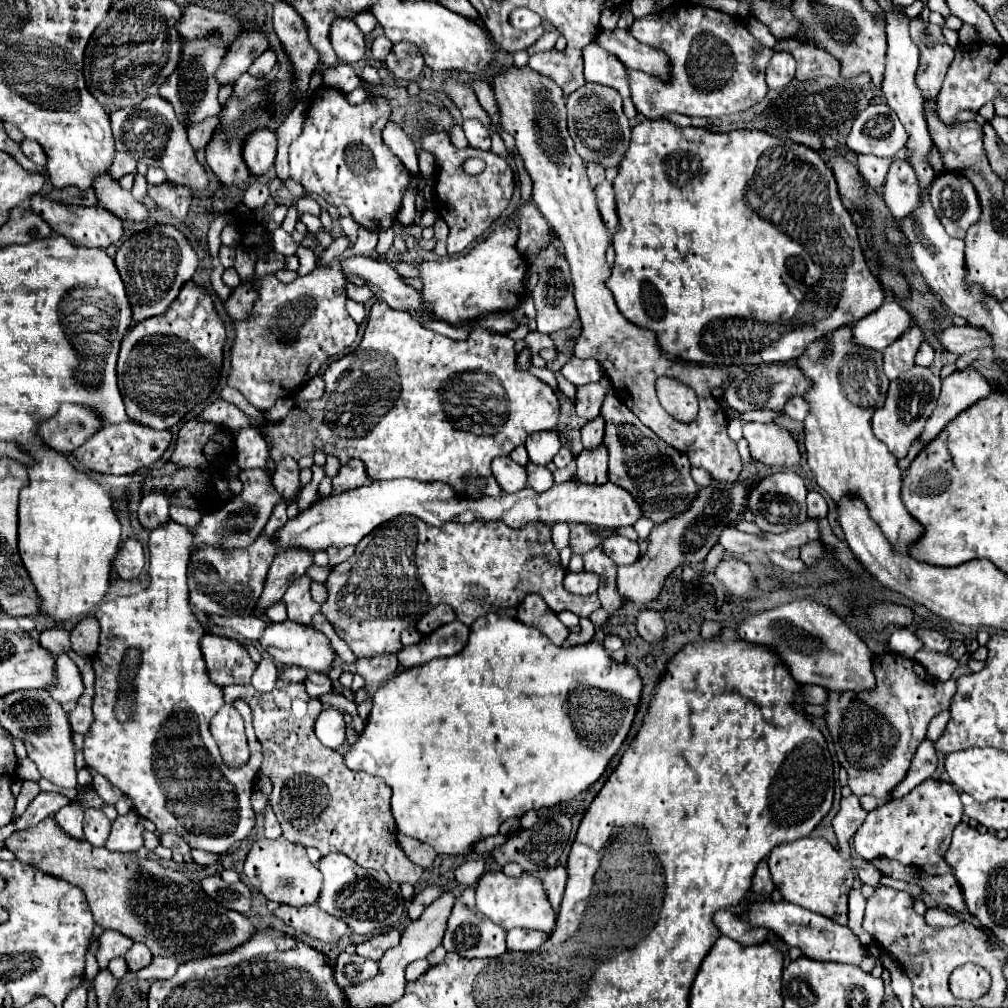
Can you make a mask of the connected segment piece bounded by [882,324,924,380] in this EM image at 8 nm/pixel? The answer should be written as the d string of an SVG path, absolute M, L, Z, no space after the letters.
M912 324L902 338L894 340L882 354L884 354L884 374L890 380L896 380L902 372L910 370L914 366L914 356L918 352L918 346L924 340L924 332L918 324Z

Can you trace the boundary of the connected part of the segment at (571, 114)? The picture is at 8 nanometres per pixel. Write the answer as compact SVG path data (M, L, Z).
M584 84L568 96L568 130L584 162L598 162L604 168L620 166L630 146L630 122L622 112L622 98L616 90L598 84Z

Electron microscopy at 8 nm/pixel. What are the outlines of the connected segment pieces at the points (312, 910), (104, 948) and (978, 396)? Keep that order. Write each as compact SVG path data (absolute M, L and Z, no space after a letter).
M282 904L274 910L274 916L280 918L286 926L328 944L336 944L348 932L348 926L342 920L326 914L316 904L302 908L290 908Z
M102 930L98 934L98 952L96 952L98 966L106 968L112 958L122 956L126 950L130 950L132 944L134 942L130 938L126 938L124 934L118 934L116 930Z
M966 366L964 370L952 372L948 378L942 380L938 404L930 414L926 428L922 430L918 440L922 444L932 442L950 420L954 420L962 410L966 410L974 402L986 398L986 394L990 394L990 384L976 368Z

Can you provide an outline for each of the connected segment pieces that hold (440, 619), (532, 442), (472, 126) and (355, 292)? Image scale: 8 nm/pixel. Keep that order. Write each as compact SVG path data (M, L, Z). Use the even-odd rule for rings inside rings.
M440 604L440 606L432 608L432 610L418 622L418 630L420 630L422 634L430 634L430 632L434 632L438 626L444 626L444 624L448 624L448 622L452 622L452 620L456 620L452 608Z
M542 430L538 434L530 434L530 438L526 440L526 448L534 464L546 466L558 454L562 442L556 430Z
M464 120L462 128L472 148L490 150L490 130L480 120Z
M346 282L346 294L348 294L348 298L352 298L356 302L366 302L366 298L374 296L368 286L354 286L352 282Z

